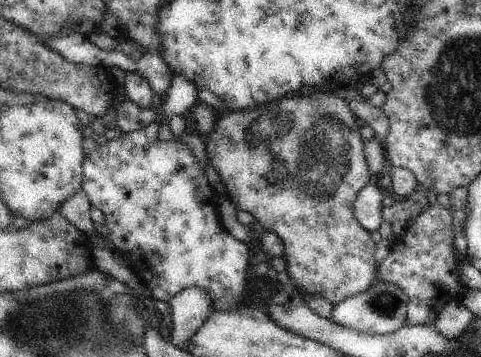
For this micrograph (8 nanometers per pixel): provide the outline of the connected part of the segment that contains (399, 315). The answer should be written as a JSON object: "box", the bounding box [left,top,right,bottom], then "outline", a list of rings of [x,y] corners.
{"box":[331,280,408,334],"outline":[[[379,280],[368,290],[354,294],[352,298],[342,300],[340,304],[333,306],[331,318],[334,324],[340,324],[350,330],[358,330],[366,334],[390,334],[406,325],[408,316],[408,299],[406,294],[395,284],[384,284]]]}

